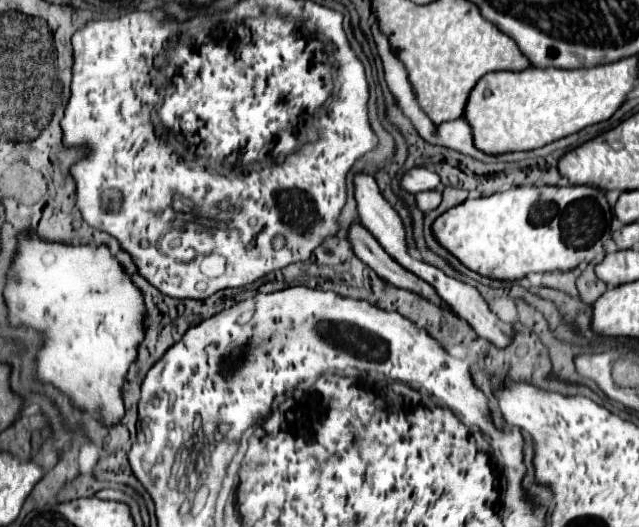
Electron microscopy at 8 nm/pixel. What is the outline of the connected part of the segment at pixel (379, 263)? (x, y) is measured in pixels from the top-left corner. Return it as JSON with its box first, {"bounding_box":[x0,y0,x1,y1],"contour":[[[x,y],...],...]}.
{"bounding_box":[350,225,446,307],"contour":[[[352,225],[350,231],[350,243],[356,249],[356,255],[370,267],[374,269],[384,281],[400,287],[400,289],[408,289],[408,291],[416,291],[418,295],[424,295],[426,299],[432,299],[432,303],[440,303],[442,307],[446,307],[440,297],[436,295],[436,291],[432,291],[432,287],[422,281],[420,277],[412,275],[408,269],[400,267],[384,249],[382,245],[360,225]]]}

